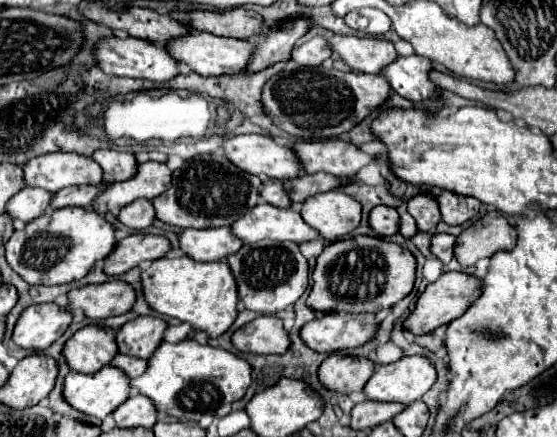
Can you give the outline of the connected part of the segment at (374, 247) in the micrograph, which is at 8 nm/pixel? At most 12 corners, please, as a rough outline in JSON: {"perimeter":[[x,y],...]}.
{"perimeter":[[378,236],[330,242],[306,304],[320,312],[392,308],[416,260]]}

